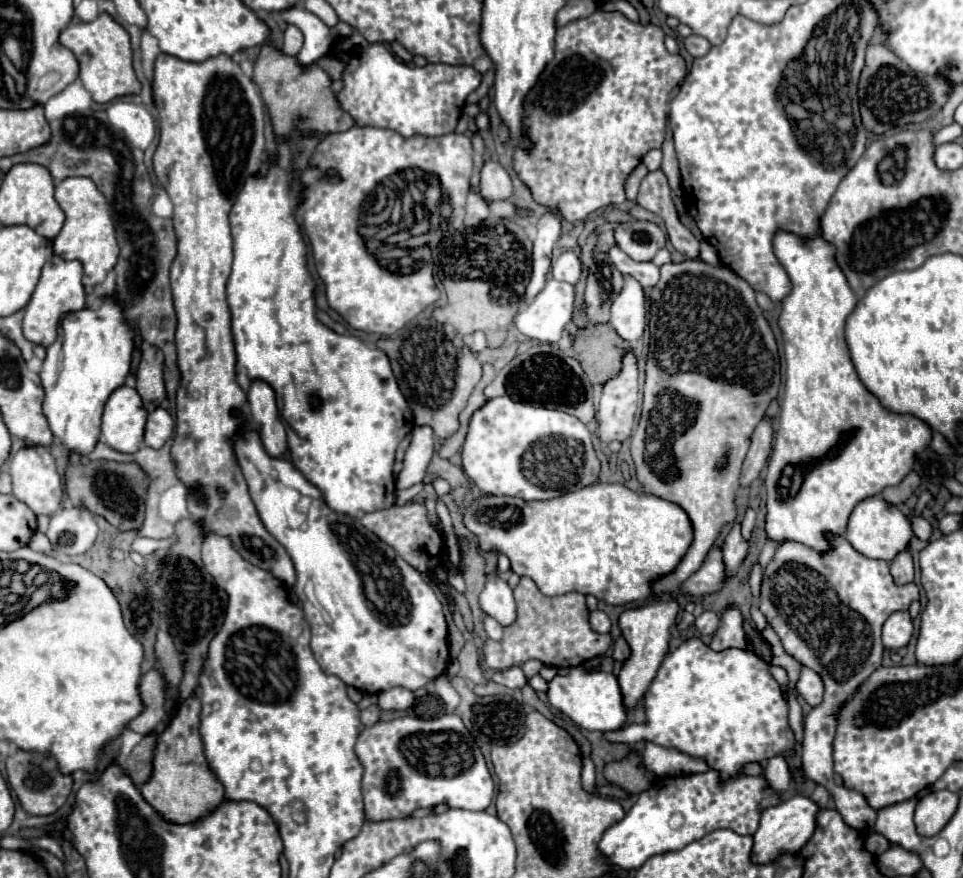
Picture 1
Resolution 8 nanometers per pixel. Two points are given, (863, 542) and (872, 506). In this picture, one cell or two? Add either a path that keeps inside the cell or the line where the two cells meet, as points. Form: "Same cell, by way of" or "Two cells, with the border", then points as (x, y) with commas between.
Same cell, by way of (856, 537)

